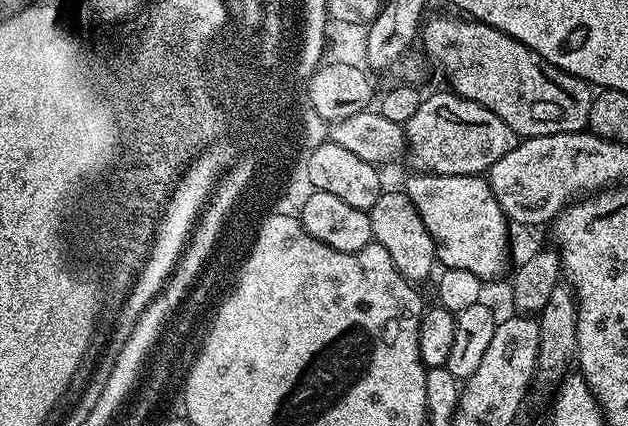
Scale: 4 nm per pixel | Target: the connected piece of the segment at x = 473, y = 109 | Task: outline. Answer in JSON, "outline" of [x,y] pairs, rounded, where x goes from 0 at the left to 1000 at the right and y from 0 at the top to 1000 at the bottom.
{"outline":[[[718,214],[688,218],[683,228],[680,221],[666,261],[659,261],[640,296],[648,331],[646,376],[662,406],[771,411],[783,385],[825,338],[822,310],[806,298],[787,261],[774,261],[774,251]]]}

